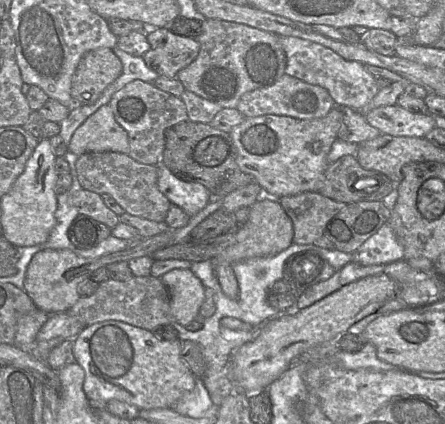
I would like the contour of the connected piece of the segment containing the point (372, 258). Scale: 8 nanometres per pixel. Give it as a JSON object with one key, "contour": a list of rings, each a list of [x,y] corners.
{"contour":[[[388,221],[352,253],[352,262],[363,266],[388,264],[403,259],[403,247]]]}

